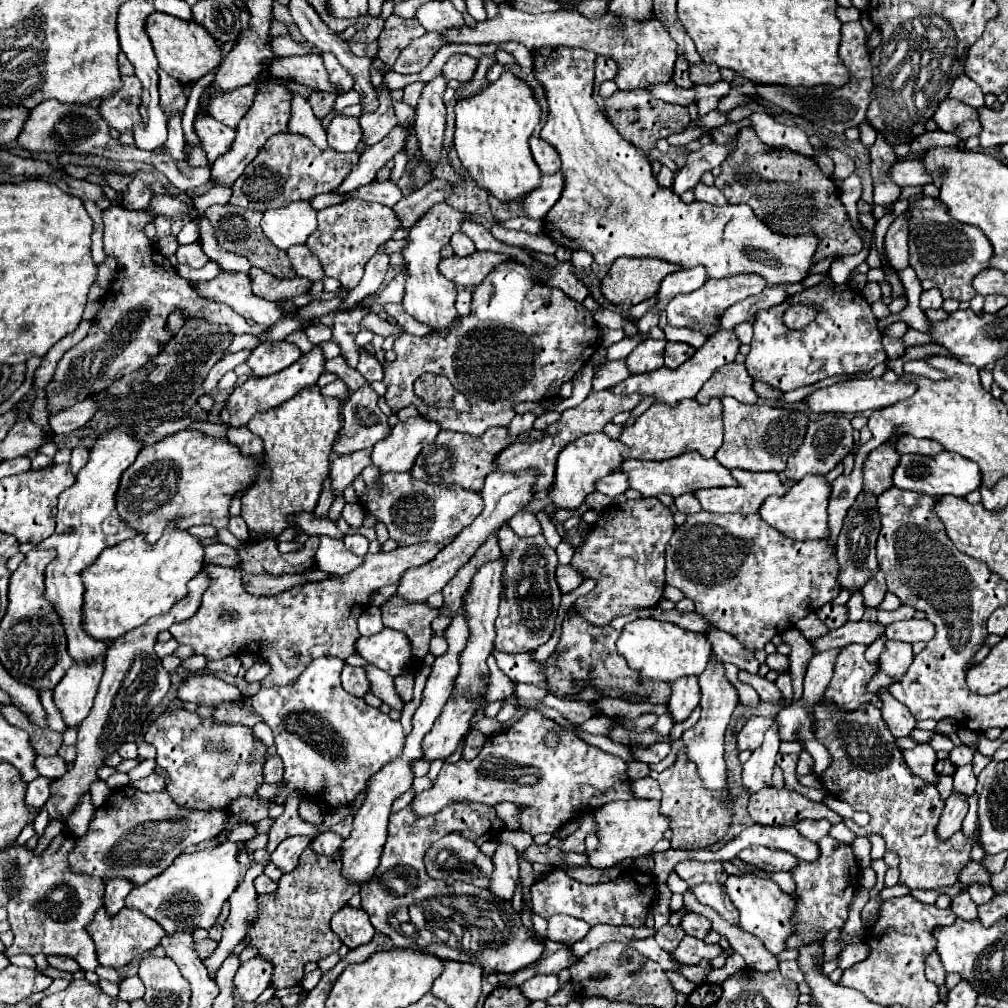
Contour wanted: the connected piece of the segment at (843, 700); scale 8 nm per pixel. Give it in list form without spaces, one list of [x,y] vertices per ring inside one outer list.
[[[848,644],[840,650],[836,658],[836,668],[828,690],[824,692],[824,702],[834,702],[840,710],[856,710],[866,702],[880,708],[876,694],[866,694],[866,684],[876,672],[876,664],[864,658],[866,646]]]

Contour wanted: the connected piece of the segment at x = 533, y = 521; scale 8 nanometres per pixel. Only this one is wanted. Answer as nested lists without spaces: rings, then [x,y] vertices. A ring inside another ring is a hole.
[[[518,512],[516,516],[512,516],[512,520],[508,522],[508,526],[518,534],[518,536],[536,536],[542,532],[540,522],[534,514],[530,512]]]

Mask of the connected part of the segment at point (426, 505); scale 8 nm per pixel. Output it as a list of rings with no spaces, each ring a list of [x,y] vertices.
[[[408,472],[384,474],[380,476],[382,490],[370,490],[362,504],[386,524],[390,538],[398,546],[412,546],[422,542],[446,542],[452,540],[462,528],[472,524],[472,520],[482,512],[484,500],[476,492],[468,492],[458,486],[444,484],[424,484],[414,480]]]

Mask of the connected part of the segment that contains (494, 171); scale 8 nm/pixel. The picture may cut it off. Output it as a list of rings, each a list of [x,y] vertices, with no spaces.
[[[504,70],[496,82],[490,82],[480,96],[456,102],[454,146],[468,174],[502,202],[520,200],[540,184],[540,170],[530,154],[528,138],[540,122],[540,104],[532,88],[510,70]]]

